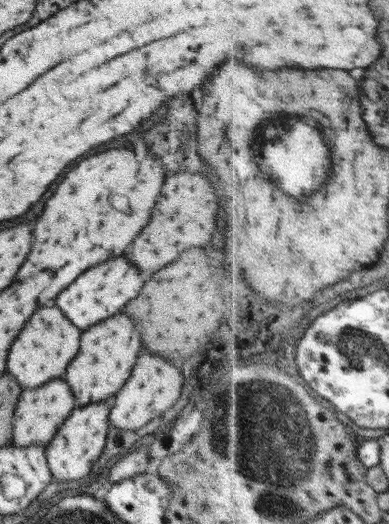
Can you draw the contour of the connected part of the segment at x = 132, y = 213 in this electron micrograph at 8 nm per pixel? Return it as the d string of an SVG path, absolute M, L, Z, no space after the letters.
M124 147L82 159L64 175L56 191L44 203L44 211L32 229L32 249L20 267L20 273L16 273L16 279L28 279L44 269L52 271L52 281L44 293L40 293L42 305L84 269L122 255L124 247L146 225L162 179L162 165L150 151L142 161L136 161L134 151Z

